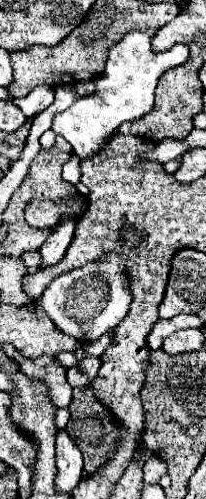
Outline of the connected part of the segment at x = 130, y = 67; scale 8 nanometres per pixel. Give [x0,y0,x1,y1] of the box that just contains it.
[52,31,189,159]

